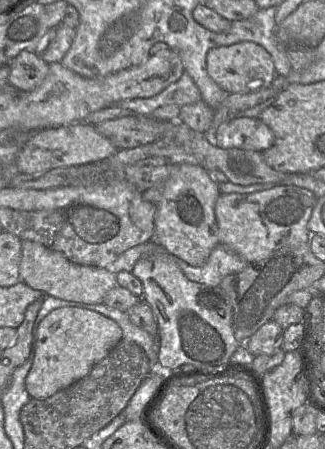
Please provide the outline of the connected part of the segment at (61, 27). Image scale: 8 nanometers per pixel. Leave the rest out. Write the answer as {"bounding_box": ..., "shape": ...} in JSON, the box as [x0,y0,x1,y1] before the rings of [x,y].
{"bounding_box":[35,22,76,64],"shape":[[[61,22],[48,31],[35,52],[48,64],[61,62],[70,49],[75,35],[76,29]]]}

